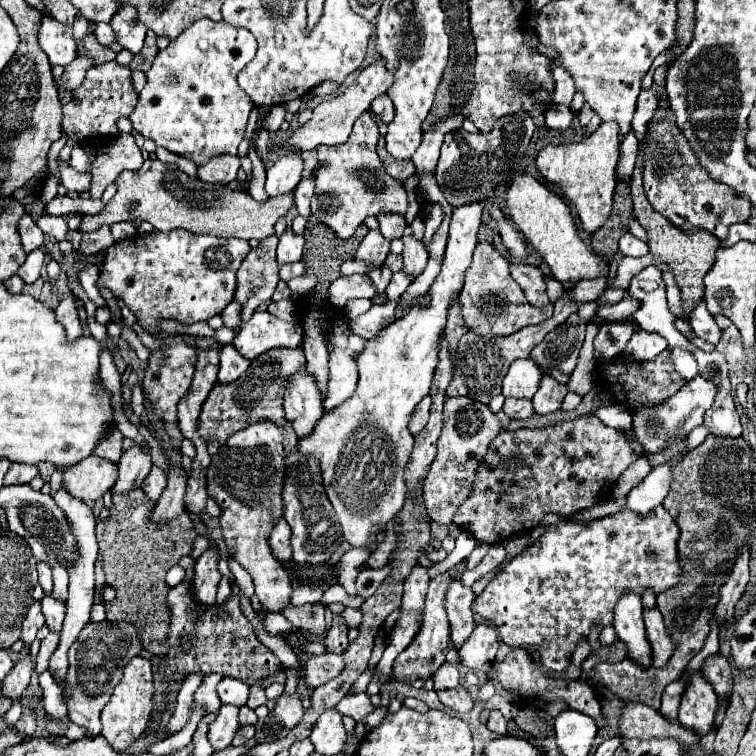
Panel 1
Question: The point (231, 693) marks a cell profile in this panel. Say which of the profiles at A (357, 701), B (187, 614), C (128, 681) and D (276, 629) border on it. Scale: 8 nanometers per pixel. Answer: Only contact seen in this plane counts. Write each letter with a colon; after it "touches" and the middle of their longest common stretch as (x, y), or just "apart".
A: apart
B: touches (237, 680)
C: apart
D: apart

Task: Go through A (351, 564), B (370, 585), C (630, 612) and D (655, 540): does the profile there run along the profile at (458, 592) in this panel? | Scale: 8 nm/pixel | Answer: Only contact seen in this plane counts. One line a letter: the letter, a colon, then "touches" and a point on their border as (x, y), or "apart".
A: apart
B: apart
C: apart
D: touches (472, 610)

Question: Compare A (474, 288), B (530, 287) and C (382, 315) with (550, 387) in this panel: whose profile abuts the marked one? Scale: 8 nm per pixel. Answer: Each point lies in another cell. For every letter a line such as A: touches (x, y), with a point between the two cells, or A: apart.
A: apart
B: apart
C: apart

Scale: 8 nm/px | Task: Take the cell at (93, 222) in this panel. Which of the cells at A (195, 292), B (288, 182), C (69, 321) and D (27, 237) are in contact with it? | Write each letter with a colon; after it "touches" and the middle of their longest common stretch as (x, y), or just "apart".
A: touches (201, 233)
B: touches (280, 194)
C: apart
D: apart

